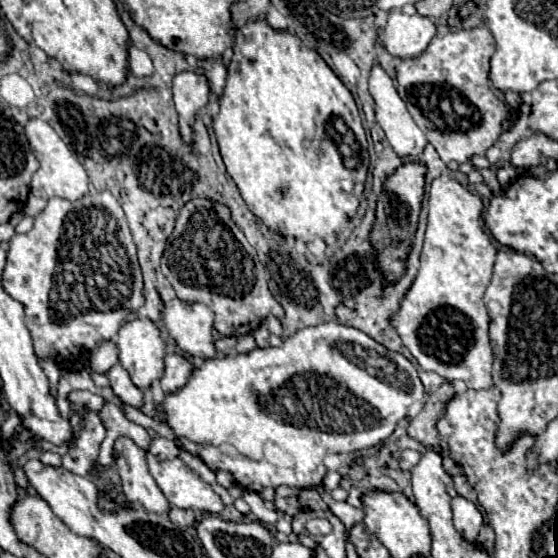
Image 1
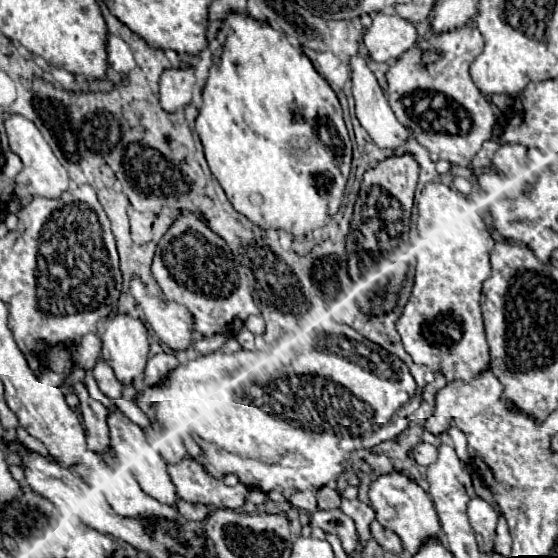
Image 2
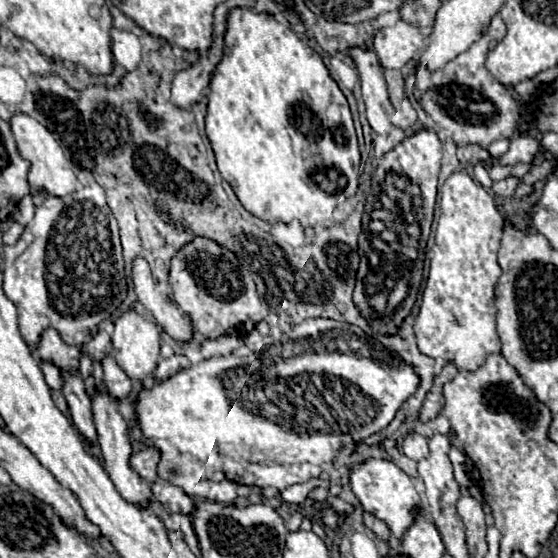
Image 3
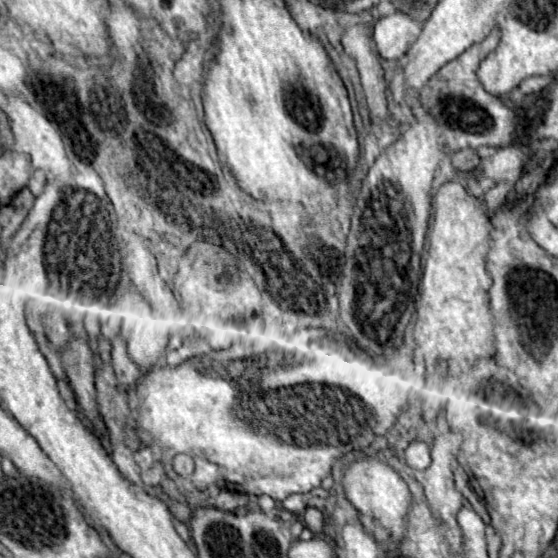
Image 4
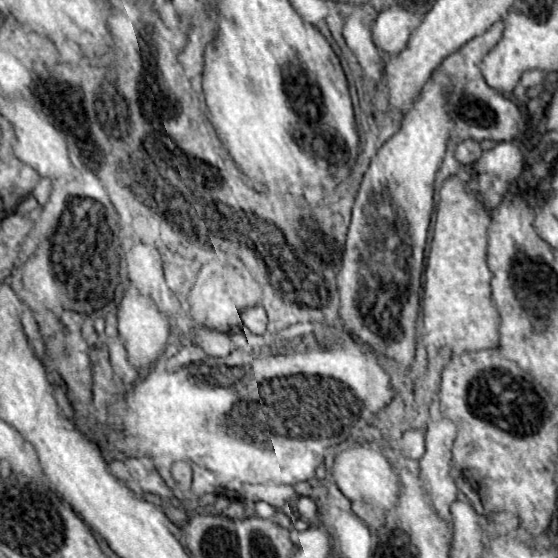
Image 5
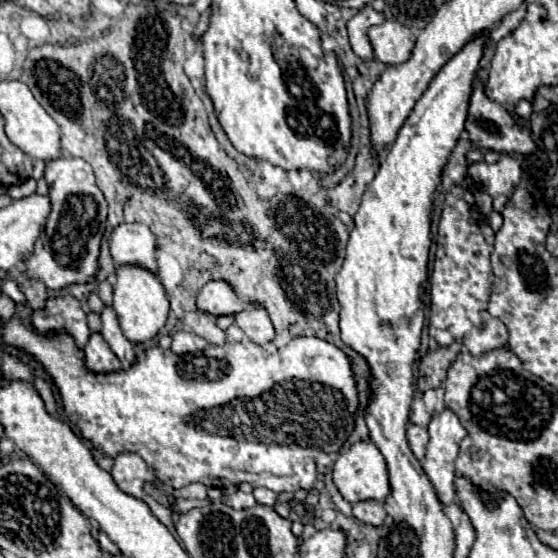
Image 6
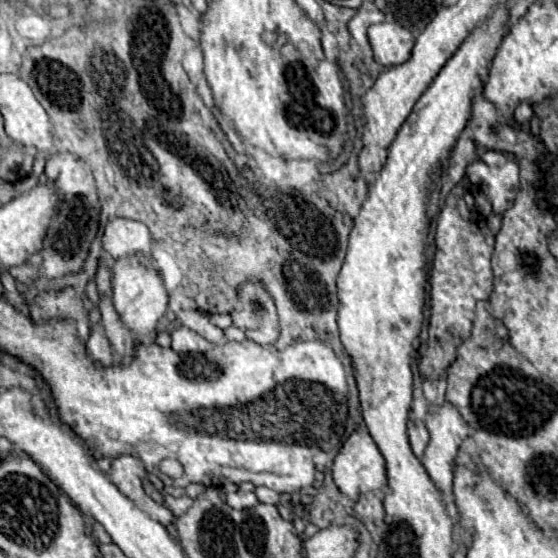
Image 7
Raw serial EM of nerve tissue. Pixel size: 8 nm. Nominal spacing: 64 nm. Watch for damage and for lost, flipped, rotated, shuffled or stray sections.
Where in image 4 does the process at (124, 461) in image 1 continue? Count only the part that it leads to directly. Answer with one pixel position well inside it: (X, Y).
(113, 401)

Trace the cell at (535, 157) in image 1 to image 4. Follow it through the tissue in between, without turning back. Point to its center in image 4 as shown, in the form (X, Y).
(508, 164)

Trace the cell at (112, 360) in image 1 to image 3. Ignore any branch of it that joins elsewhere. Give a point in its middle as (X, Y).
(100, 347)

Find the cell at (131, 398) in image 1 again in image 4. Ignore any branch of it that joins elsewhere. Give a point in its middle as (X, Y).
(129, 373)

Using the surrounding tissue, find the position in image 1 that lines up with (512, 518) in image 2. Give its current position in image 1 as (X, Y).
(497, 521)

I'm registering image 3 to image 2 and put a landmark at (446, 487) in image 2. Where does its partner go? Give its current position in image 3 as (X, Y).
(435, 482)

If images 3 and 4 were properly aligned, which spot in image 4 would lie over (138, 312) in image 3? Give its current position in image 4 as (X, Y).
(137, 306)

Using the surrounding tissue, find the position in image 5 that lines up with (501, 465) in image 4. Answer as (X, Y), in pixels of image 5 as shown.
(495, 456)

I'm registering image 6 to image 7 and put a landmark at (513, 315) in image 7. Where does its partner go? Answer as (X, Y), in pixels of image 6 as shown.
(513, 315)

